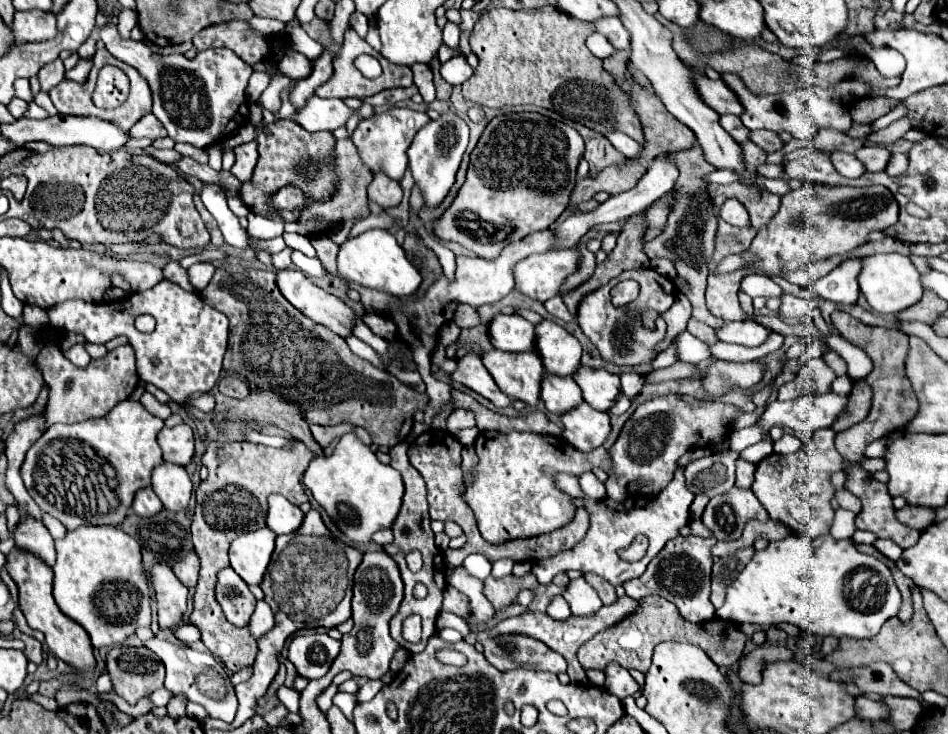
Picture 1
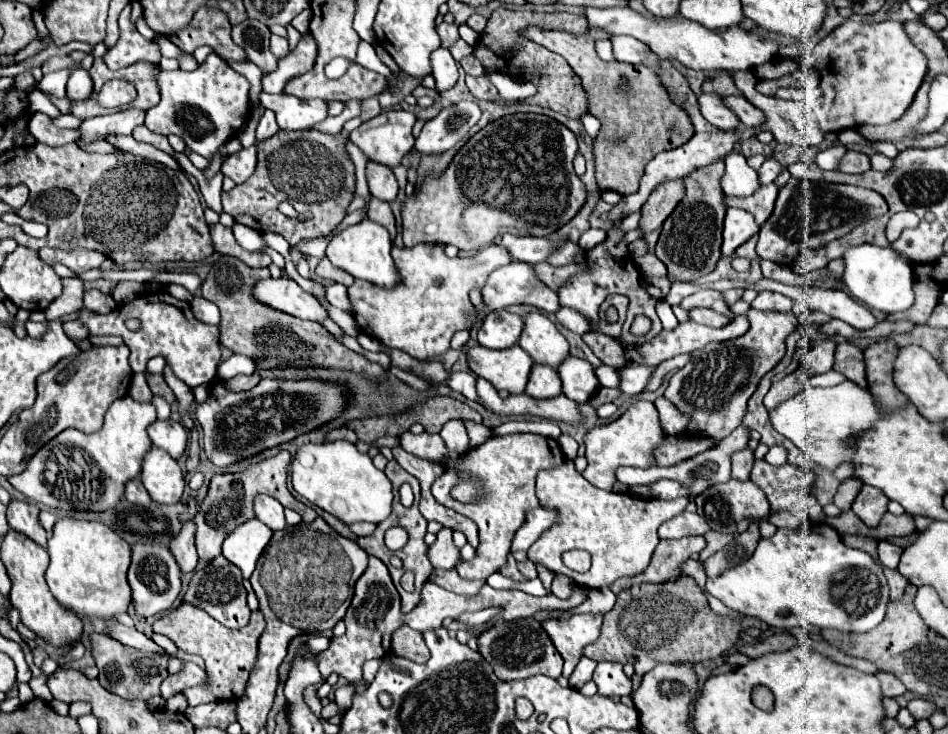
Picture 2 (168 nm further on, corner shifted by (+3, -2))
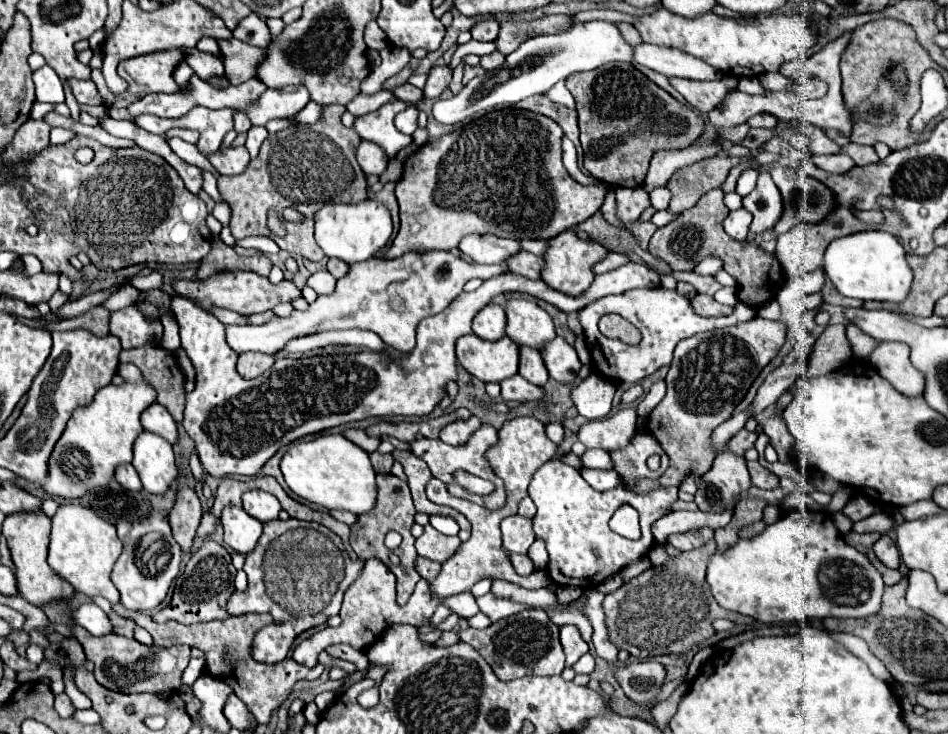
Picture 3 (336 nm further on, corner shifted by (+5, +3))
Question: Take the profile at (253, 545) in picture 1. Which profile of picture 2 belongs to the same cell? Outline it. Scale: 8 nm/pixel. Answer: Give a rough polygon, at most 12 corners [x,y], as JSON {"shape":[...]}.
{"shape":[[258,519],[224,539],[222,555],[242,571],[256,567],[272,531]]}

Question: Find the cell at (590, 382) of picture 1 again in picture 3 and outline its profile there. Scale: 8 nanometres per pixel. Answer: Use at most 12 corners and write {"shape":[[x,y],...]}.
{"shape":[[564,338],[550,340],[540,354],[550,378],[576,378],[580,360]]}

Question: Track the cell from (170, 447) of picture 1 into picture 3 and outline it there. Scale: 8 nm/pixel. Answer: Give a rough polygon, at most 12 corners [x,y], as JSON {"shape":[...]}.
{"shape":[[162,404],[142,412],[144,430],[178,442],[176,422]]}

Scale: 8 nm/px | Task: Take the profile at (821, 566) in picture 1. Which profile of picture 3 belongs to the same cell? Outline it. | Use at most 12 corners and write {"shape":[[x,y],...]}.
{"shape":[[790,510],[708,562],[758,622],[864,618],[880,572],[832,516]]}

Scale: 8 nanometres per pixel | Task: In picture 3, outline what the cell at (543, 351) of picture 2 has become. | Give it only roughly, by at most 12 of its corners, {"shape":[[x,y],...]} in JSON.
{"shape":[[508,300],[506,334],[540,350],[556,336],[550,314],[530,300]]}

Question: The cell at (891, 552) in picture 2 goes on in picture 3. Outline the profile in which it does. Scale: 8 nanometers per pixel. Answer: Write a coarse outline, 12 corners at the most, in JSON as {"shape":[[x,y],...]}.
{"shape":[[886,534],[874,554],[888,568],[900,566],[900,552]]}

